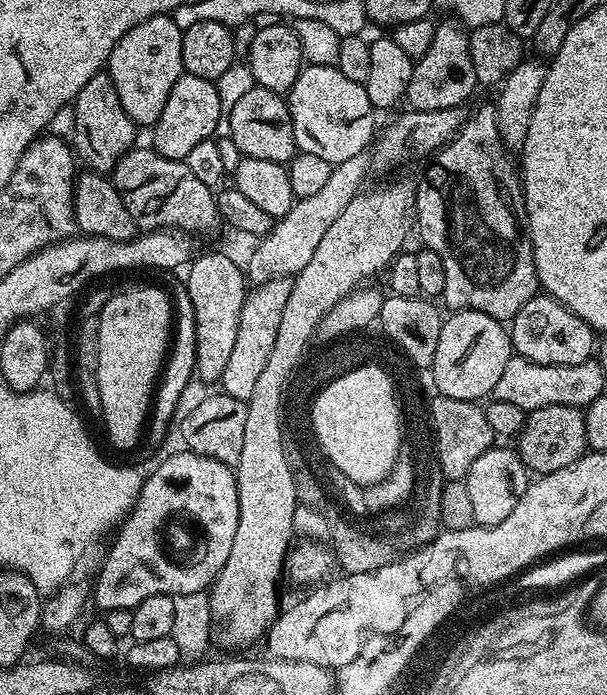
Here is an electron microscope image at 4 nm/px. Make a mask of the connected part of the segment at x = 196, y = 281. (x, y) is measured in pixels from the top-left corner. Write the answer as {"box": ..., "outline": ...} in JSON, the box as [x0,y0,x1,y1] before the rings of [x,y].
{"box":[186,252,246,381],"outline":[[[220,252],[197,255],[187,269],[186,287],[190,302],[194,306],[196,323],[196,371],[195,375],[204,380],[219,381],[226,361],[234,354],[234,338],[238,338],[240,311],[246,295],[246,272],[228,256]]]}

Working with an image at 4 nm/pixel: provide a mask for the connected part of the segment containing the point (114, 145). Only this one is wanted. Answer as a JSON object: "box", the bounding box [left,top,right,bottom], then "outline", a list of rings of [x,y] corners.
{"box":[70,71,138,173],"outline":[[[107,71],[94,74],[94,78],[90,78],[82,90],[78,90],[71,107],[74,110],[74,130],[70,144],[79,163],[93,172],[111,173],[116,163],[137,143],[138,125],[132,121],[130,114],[126,114],[126,110],[122,110],[122,102],[118,102],[114,82]]]}

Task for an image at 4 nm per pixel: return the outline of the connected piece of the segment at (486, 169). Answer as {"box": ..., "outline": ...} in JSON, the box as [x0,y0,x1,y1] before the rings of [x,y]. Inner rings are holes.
{"box":[414,107,538,322],"outline":[[[495,107],[480,108],[476,113],[469,115],[464,121],[464,125],[460,128],[460,133],[455,136],[445,148],[440,149],[431,157],[428,169],[424,172],[424,177],[416,180],[416,214],[414,217],[415,227],[420,228],[420,244],[425,248],[433,248],[438,254],[438,258],[442,258],[442,263],[446,265],[446,290],[442,297],[442,304],[445,309],[452,312],[461,312],[462,310],[478,310],[482,314],[490,314],[490,318],[501,322],[511,322],[518,314],[518,310],[522,310],[522,306],[526,306],[526,302],[530,302],[532,297],[537,295],[538,281],[536,279],[536,267],[534,266],[534,254],[532,253],[532,243],[528,237],[526,227],[526,217],[524,214],[524,189],[522,187],[521,177],[518,175],[518,168],[512,165],[509,149],[504,147],[500,131],[498,130],[498,122],[496,121]]]}

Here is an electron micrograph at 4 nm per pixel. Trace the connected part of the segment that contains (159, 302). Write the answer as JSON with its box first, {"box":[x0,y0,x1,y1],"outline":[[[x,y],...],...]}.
{"box":[96,288,174,448],"outline":[[[132,288],[129,292],[112,294],[101,309],[96,339],[96,385],[100,395],[99,415],[104,416],[108,440],[116,448],[132,448],[145,435],[146,421],[154,403],[154,389],[170,348],[170,329],[174,309],[167,291],[160,288]]]}

